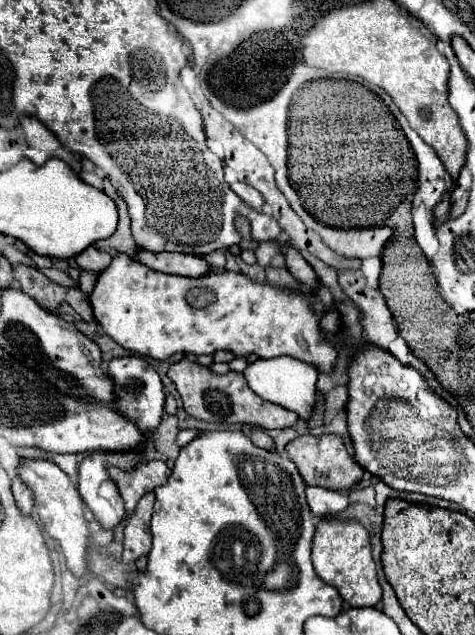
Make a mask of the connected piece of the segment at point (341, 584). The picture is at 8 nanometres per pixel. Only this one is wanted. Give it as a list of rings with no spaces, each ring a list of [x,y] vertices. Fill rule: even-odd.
[[[325,519],[317,523],[313,537],[313,567],[315,573],[325,583],[335,587],[351,607],[373,607],[381,599],[381,587],[377,583],[369,535],[357,521]]]

